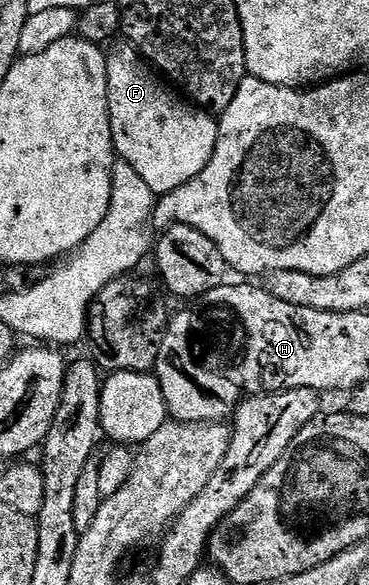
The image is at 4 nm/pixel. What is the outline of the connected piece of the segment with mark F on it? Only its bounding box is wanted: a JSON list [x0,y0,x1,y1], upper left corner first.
[105,40,218,195]

